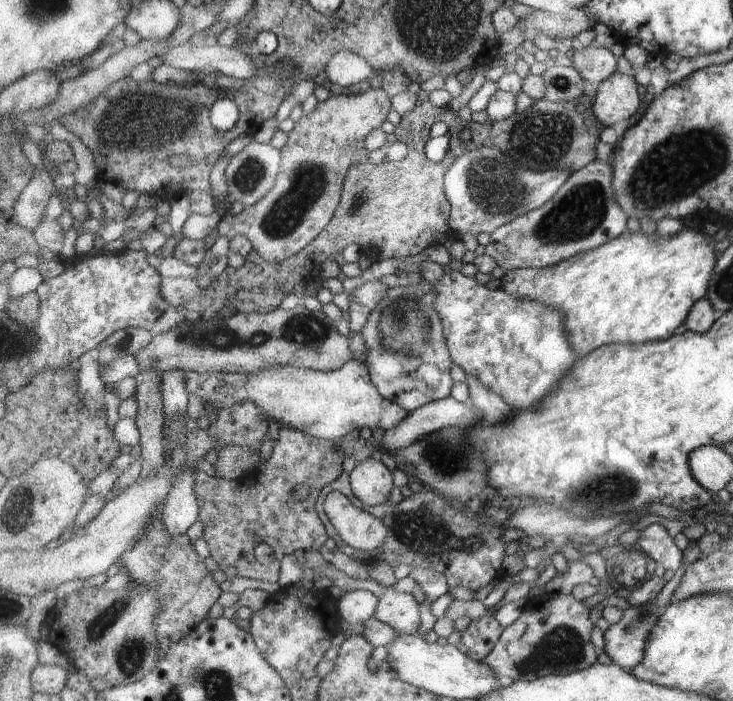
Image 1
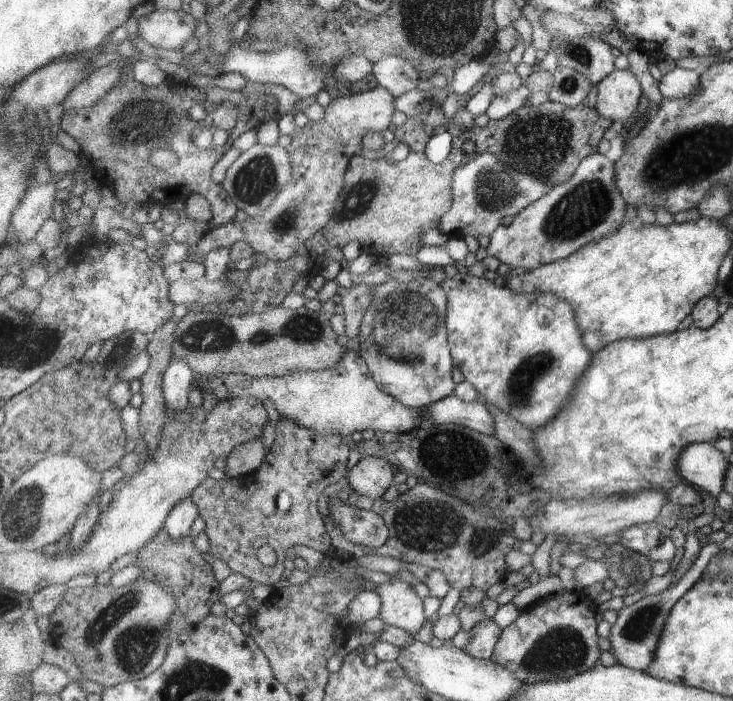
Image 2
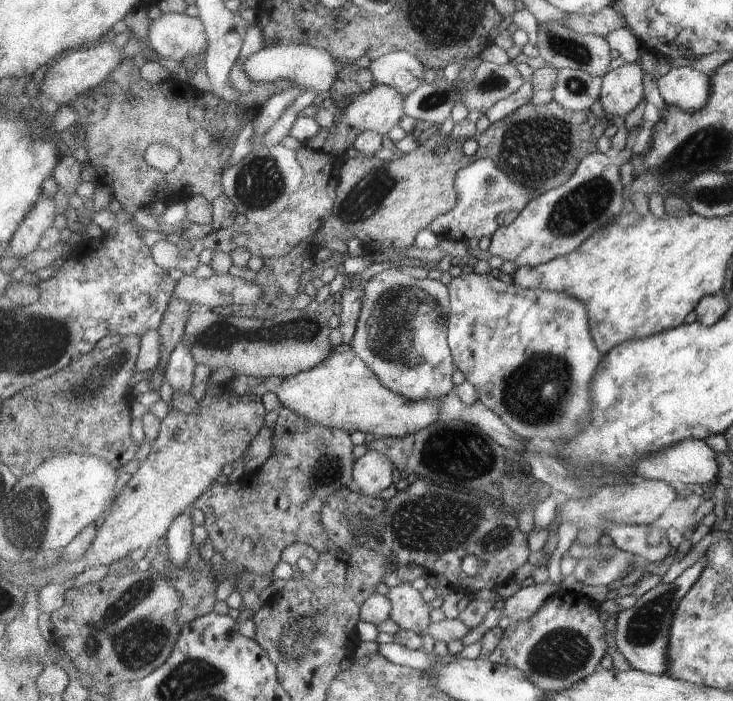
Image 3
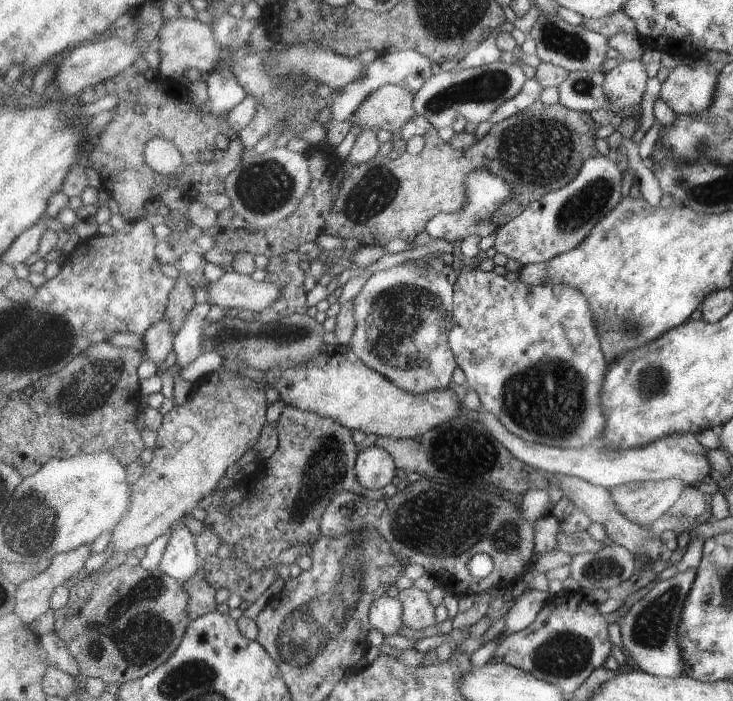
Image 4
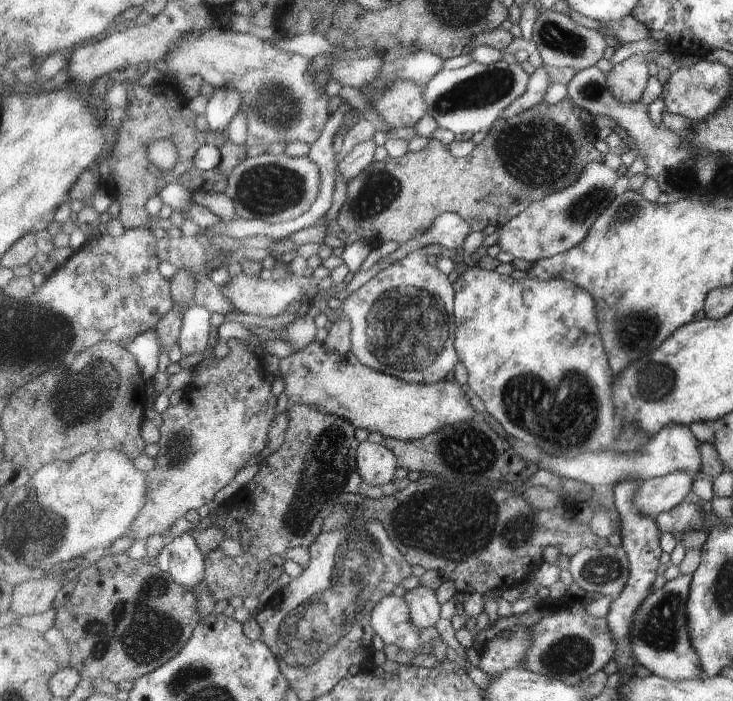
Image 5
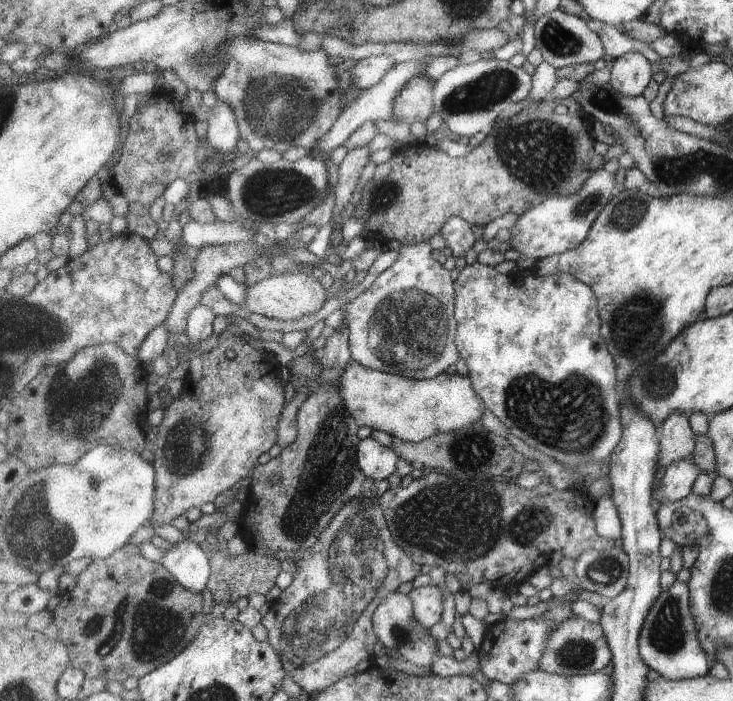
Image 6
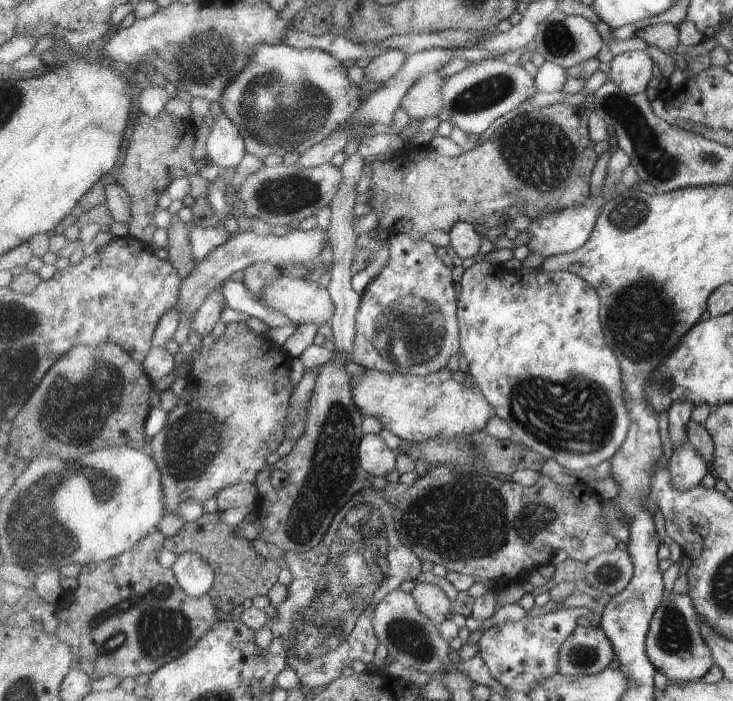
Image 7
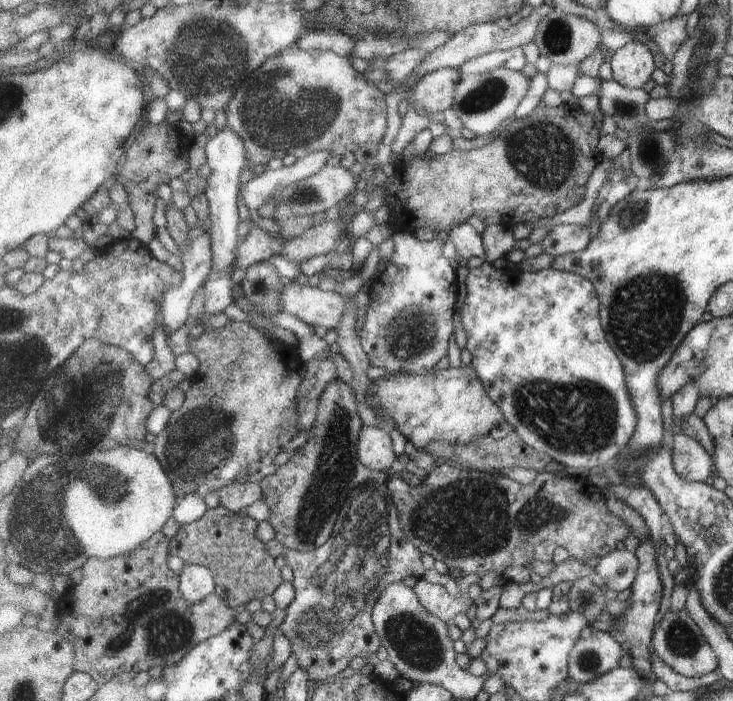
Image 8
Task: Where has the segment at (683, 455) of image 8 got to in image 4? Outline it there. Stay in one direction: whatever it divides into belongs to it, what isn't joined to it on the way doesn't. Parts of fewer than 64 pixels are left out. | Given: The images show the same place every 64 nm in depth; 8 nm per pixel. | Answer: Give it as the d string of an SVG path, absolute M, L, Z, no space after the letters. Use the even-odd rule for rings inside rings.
M669 479L664 481L641 481L627 483L617 488L609 488L611 496L613 496L612 504L619 508L619 512L624 514L635 524L651 526L655 520L659 520L685 492L687 484L683 480Z

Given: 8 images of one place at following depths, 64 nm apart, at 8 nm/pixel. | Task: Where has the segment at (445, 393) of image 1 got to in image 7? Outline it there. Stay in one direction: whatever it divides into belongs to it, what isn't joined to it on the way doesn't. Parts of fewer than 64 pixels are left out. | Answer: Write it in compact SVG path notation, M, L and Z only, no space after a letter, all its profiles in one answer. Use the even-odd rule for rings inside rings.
M399 234L390 236L388 243L388 265L362 295L355 320L353 362L366 369L381 371L386 368L397 374L411 376L429 376L445 370L451 357L458 358L461 355L460 322L457 316L459 285L453 280L452 267L437 256L437 245L426 239L415 240L407 234Z

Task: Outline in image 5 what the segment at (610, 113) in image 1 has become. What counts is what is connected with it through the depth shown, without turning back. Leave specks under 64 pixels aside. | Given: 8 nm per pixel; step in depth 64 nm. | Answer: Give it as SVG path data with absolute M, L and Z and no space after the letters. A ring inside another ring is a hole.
M645 53L631 55L609 71L608 85L615 98L625 104L640 102L651 78Z

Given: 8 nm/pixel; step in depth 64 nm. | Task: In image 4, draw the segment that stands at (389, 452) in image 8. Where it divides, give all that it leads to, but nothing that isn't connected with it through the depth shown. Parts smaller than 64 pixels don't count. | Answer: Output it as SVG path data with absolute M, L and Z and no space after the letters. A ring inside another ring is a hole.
M376 444L358 454L356 475L361 486L367 490L379 490L393 483L396 479L397 465L393 456Z

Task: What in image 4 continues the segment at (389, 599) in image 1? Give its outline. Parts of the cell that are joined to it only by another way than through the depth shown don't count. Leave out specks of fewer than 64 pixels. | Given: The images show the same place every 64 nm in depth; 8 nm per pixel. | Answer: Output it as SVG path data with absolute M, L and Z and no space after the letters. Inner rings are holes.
M413 586L399 590L396 597L401 600L401 604L405 608L405 612L403 612L405 626L422 631L437 624L435 606L429 600L429 594L426 591Z

